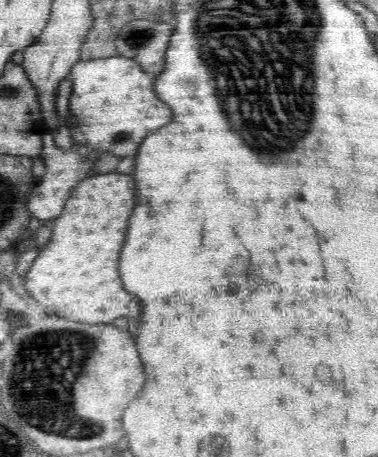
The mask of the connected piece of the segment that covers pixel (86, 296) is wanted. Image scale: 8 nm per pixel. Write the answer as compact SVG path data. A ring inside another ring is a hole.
M98 174L82 180L72 190L62 214L54 220L50 242L38 251L36 260L22 281L28 296L34 298L47 314L86 324L106 324L122 316L136 316L140 312L138 298L130 296L122 288L118 276L118 258L128 228L128 216L136 204L134 194L134 180L126 174Z

